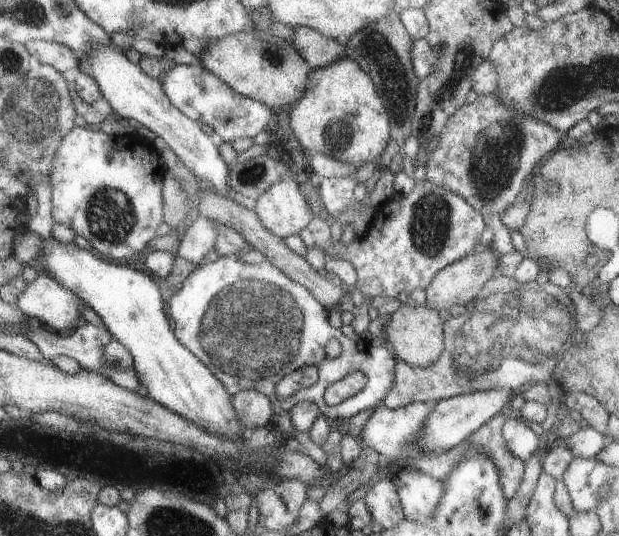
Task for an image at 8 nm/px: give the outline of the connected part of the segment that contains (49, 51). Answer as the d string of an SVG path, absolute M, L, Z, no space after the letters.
M29 41L27 51L41 63L49 63L55 69L67 71L79 67L79 57L66 45L52 41Z

